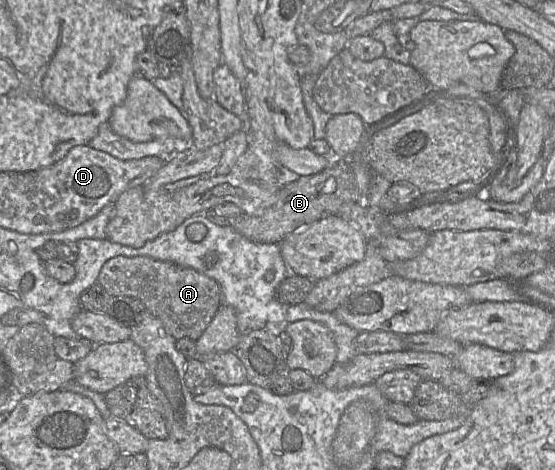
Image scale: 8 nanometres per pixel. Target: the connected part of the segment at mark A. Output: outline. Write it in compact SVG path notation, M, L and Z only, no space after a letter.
M147 256L109 259L101 268L97 284L113 297L129 296L140 300L176 340L199 339L222 305L222 290L214 279L192 268Z

